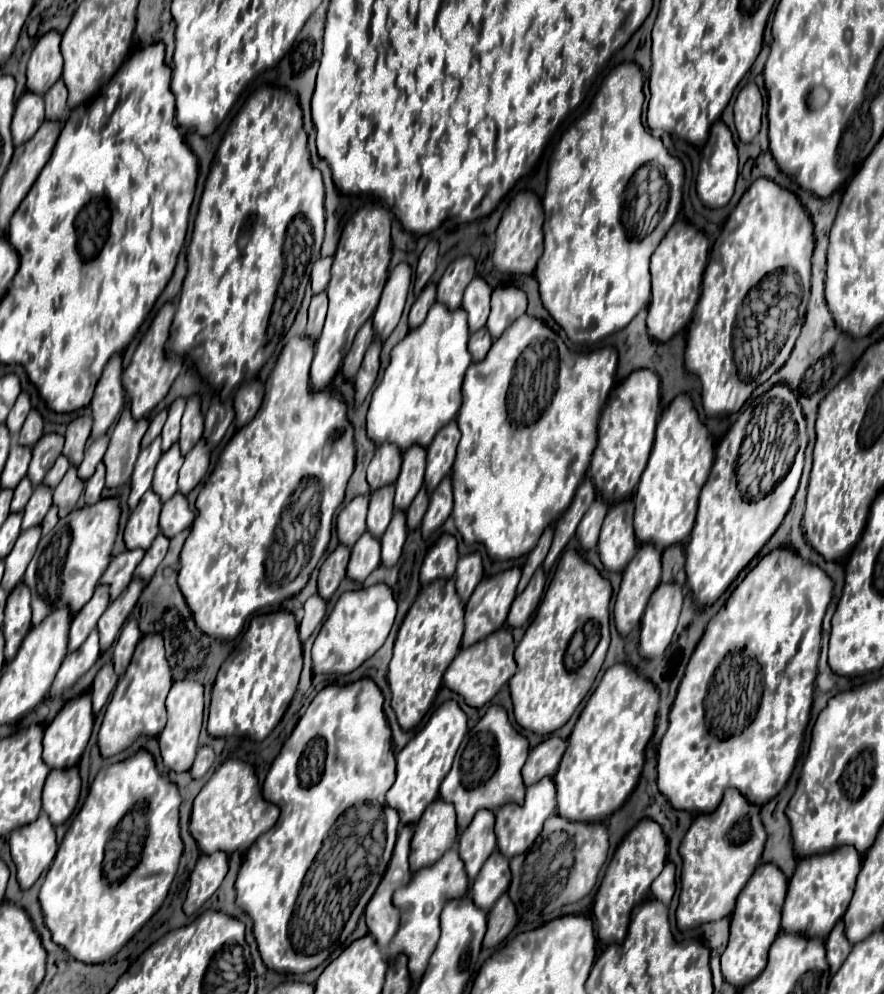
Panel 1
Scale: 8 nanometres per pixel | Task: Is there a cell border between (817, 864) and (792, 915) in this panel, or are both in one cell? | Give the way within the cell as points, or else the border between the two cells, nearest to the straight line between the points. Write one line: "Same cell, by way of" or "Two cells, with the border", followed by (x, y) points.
Same cell, by way of (800, 888)

